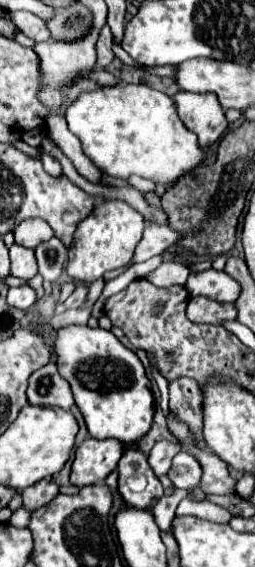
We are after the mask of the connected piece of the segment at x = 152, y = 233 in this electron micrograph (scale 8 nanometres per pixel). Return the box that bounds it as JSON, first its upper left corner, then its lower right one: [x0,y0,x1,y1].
[134,223,184,263]

